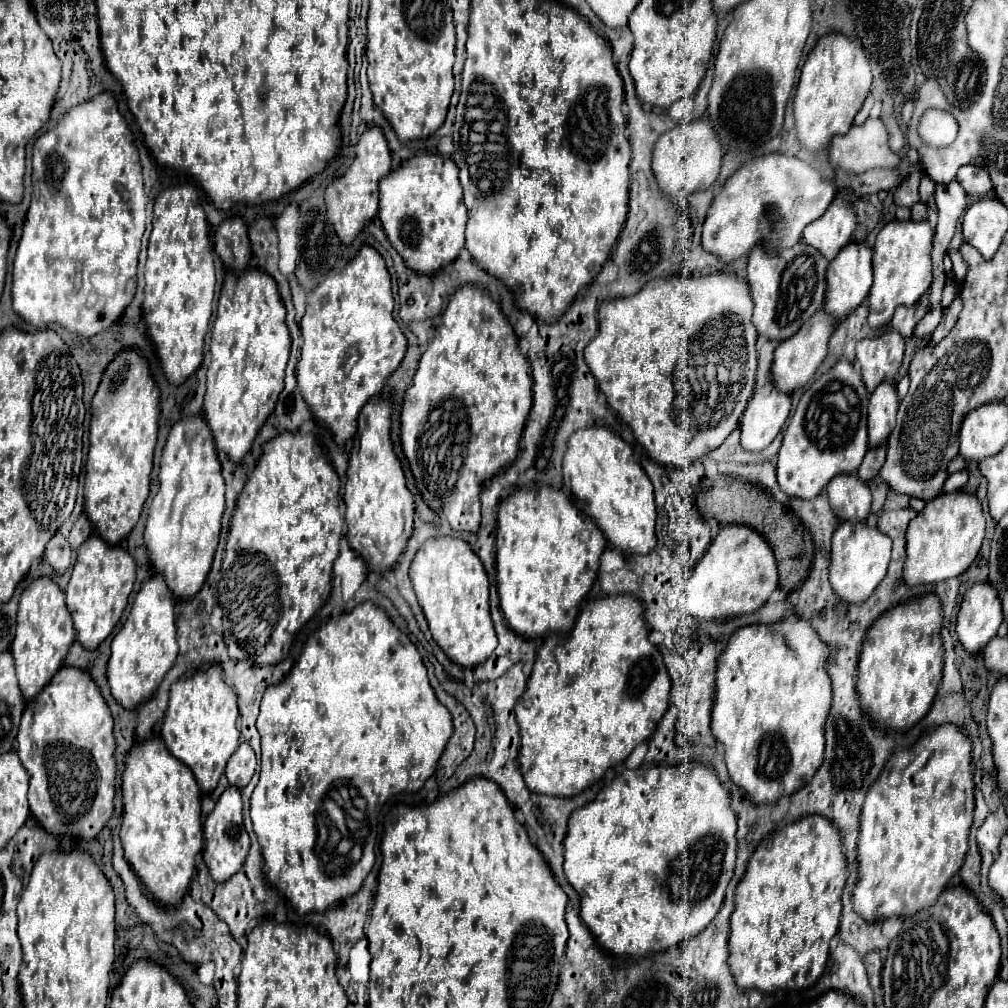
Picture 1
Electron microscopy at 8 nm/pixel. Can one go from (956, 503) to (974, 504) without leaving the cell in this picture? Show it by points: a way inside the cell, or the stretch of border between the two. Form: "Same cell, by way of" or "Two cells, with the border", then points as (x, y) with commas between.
Same cell, by way of (965, 507)

